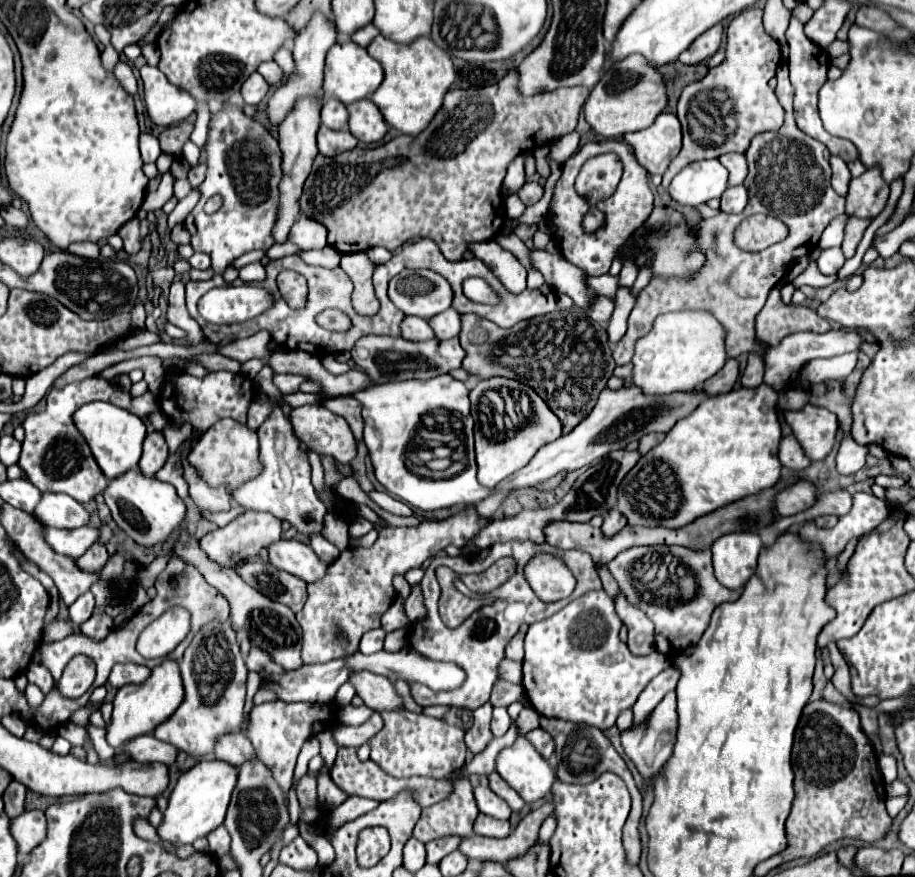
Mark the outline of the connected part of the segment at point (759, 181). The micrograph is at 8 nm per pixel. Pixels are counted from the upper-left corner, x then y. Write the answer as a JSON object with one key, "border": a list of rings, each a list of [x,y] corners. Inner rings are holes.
{"border":[[[787,64],[780,65],[782,66],[776,72],[776,96],[786,110],[786,122],[778,132],[758,134],[744,152],[748,162],[748,176],[744,180],[744,186],[748,188],[748,206],[740,214],[718,214],[706,220],[702,218],[696,224],[696,230],[690,226],[692,236],[698,242],[698,250],[706,256],[704,266],[682,278],[652,276],[648,286],[636,298],[636,306],[628,318],[628,332],[612,352],[616,364],[628,364],[632,360],[636,340],[652,330],[656,316],[690,308],[706,308],[724,324],[724,328],[728,330],[726,352],[730,358],[736,358],[740,354],[764,356],[766,346],[758,342],[754,322],[766,302],[770,288],[774,288],[784,278],[790,262],[806,256],[818,246],[818,240],[828,222],[844,212],[844,198],[838,196],[830,186],[830,152],[824,144],[806,136],[796,126],[794,88],[789,80]],[[752,214],[776,216],[788,226],[788,236],[780,244],[774,244],[772,248],[766,248],[762,252],[740,250],[738,246],[734,246],[732,234],[734,228]]]}

